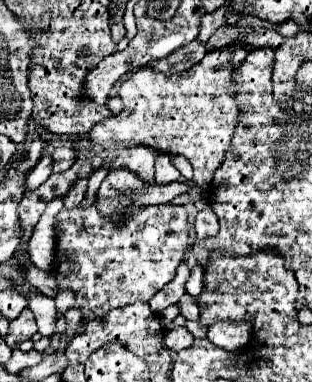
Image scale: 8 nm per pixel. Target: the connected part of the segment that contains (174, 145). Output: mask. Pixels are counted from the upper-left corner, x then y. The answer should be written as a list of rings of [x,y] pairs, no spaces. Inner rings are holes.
[[[227,45],[209,51],[189,71],[177,75],[165,75],[153,67],[141,67],[119,87],[119,97],[125,105],[123,111],[97,123],[89,133],[91,141],[101,143],[105,149],[145,145],[157,153],[179,153],[193,165],[193,183],[207,189],[231,145],[233,129],[237,129],[239,109],[233,75],[241,67],[241,61],[245,61],[247,53],[249,49],[229,49]]]

